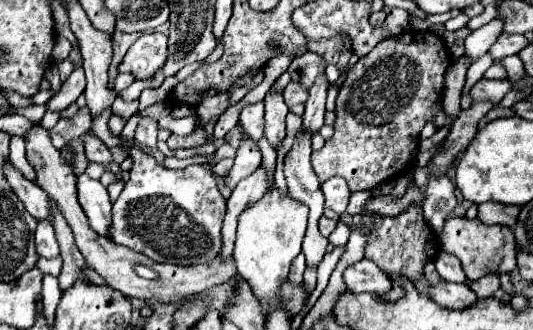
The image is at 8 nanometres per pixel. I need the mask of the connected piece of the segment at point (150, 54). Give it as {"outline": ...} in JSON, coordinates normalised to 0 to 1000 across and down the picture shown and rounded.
{"outline":[[[270,100],[236,161],[225,221],[248,221],[255,239],[281,239],[315,173],[311,112],[304,100]]]}

